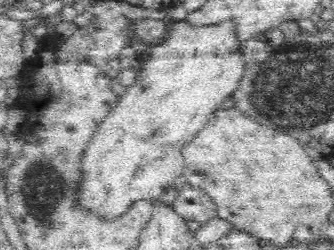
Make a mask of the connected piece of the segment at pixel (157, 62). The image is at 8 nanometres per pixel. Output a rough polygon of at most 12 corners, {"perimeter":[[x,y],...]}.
{"perimeter":[[236,19],[169,21],[85,151],[120,215],[181,182],[182,146],[246,71]]}

